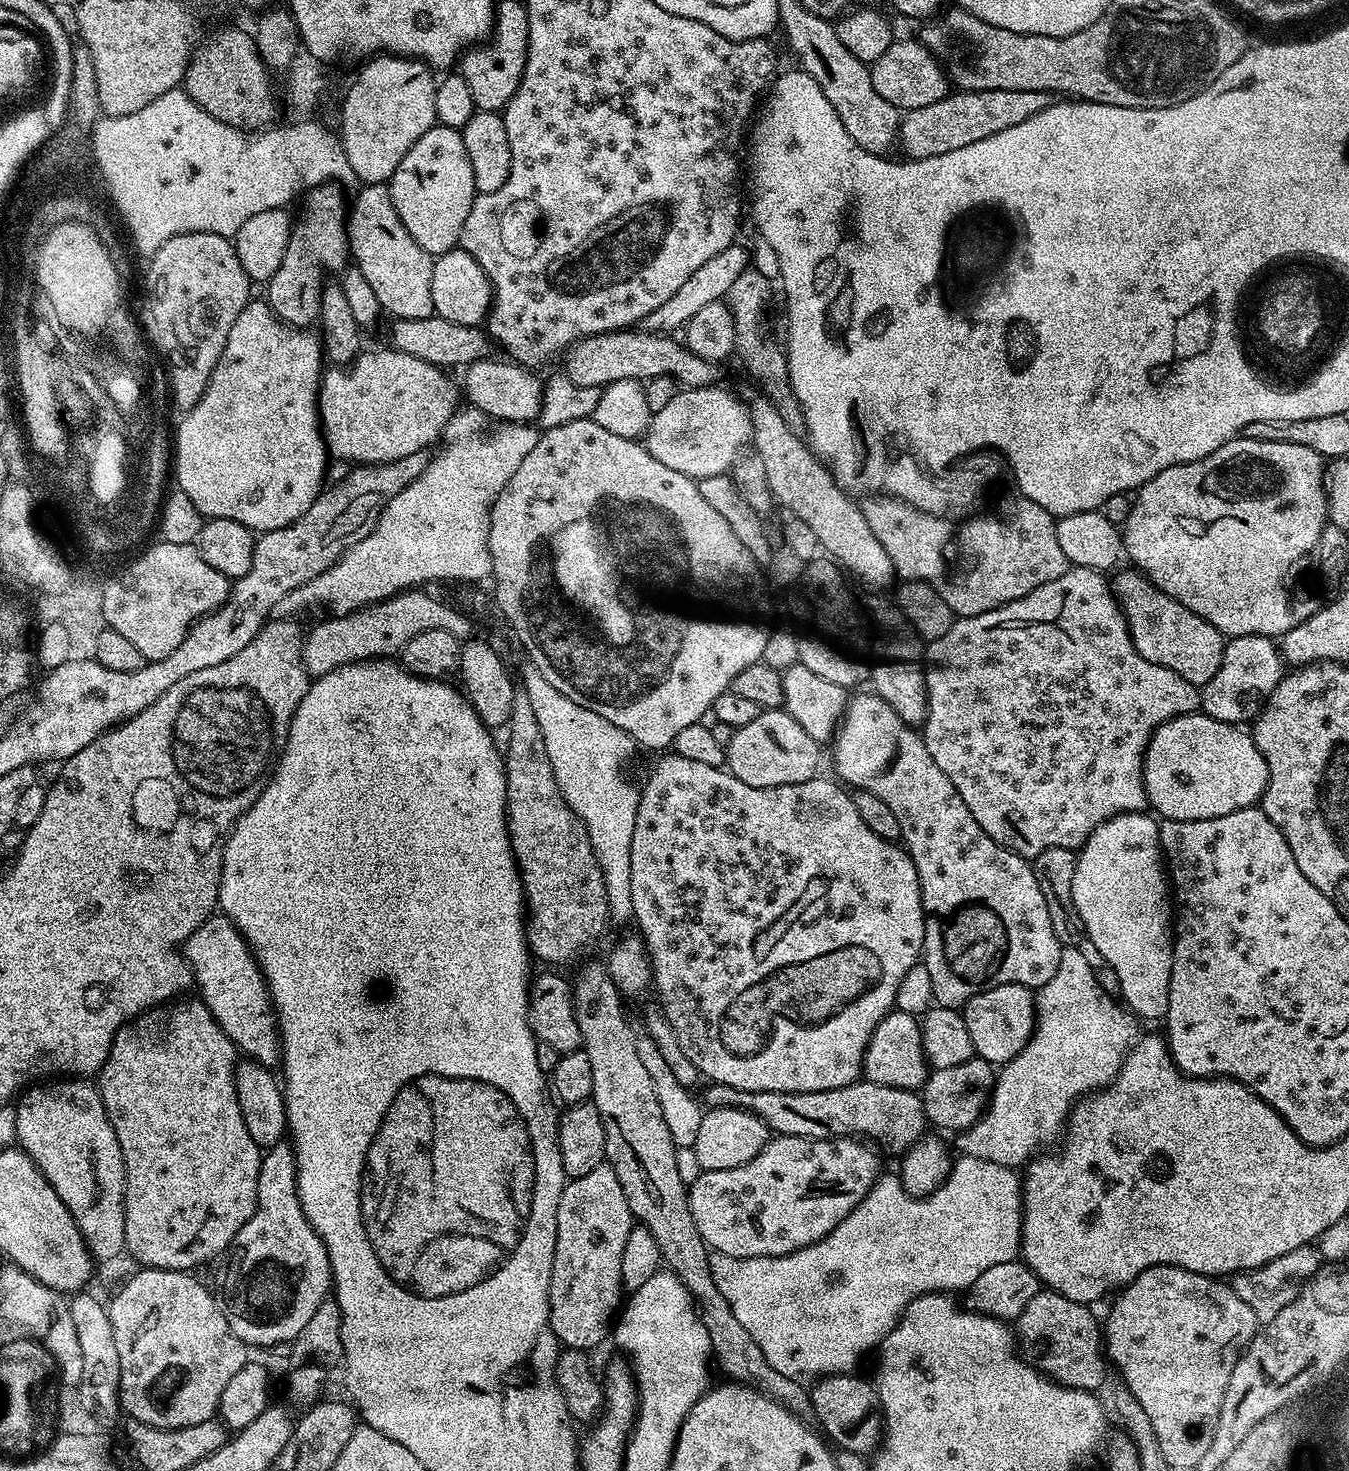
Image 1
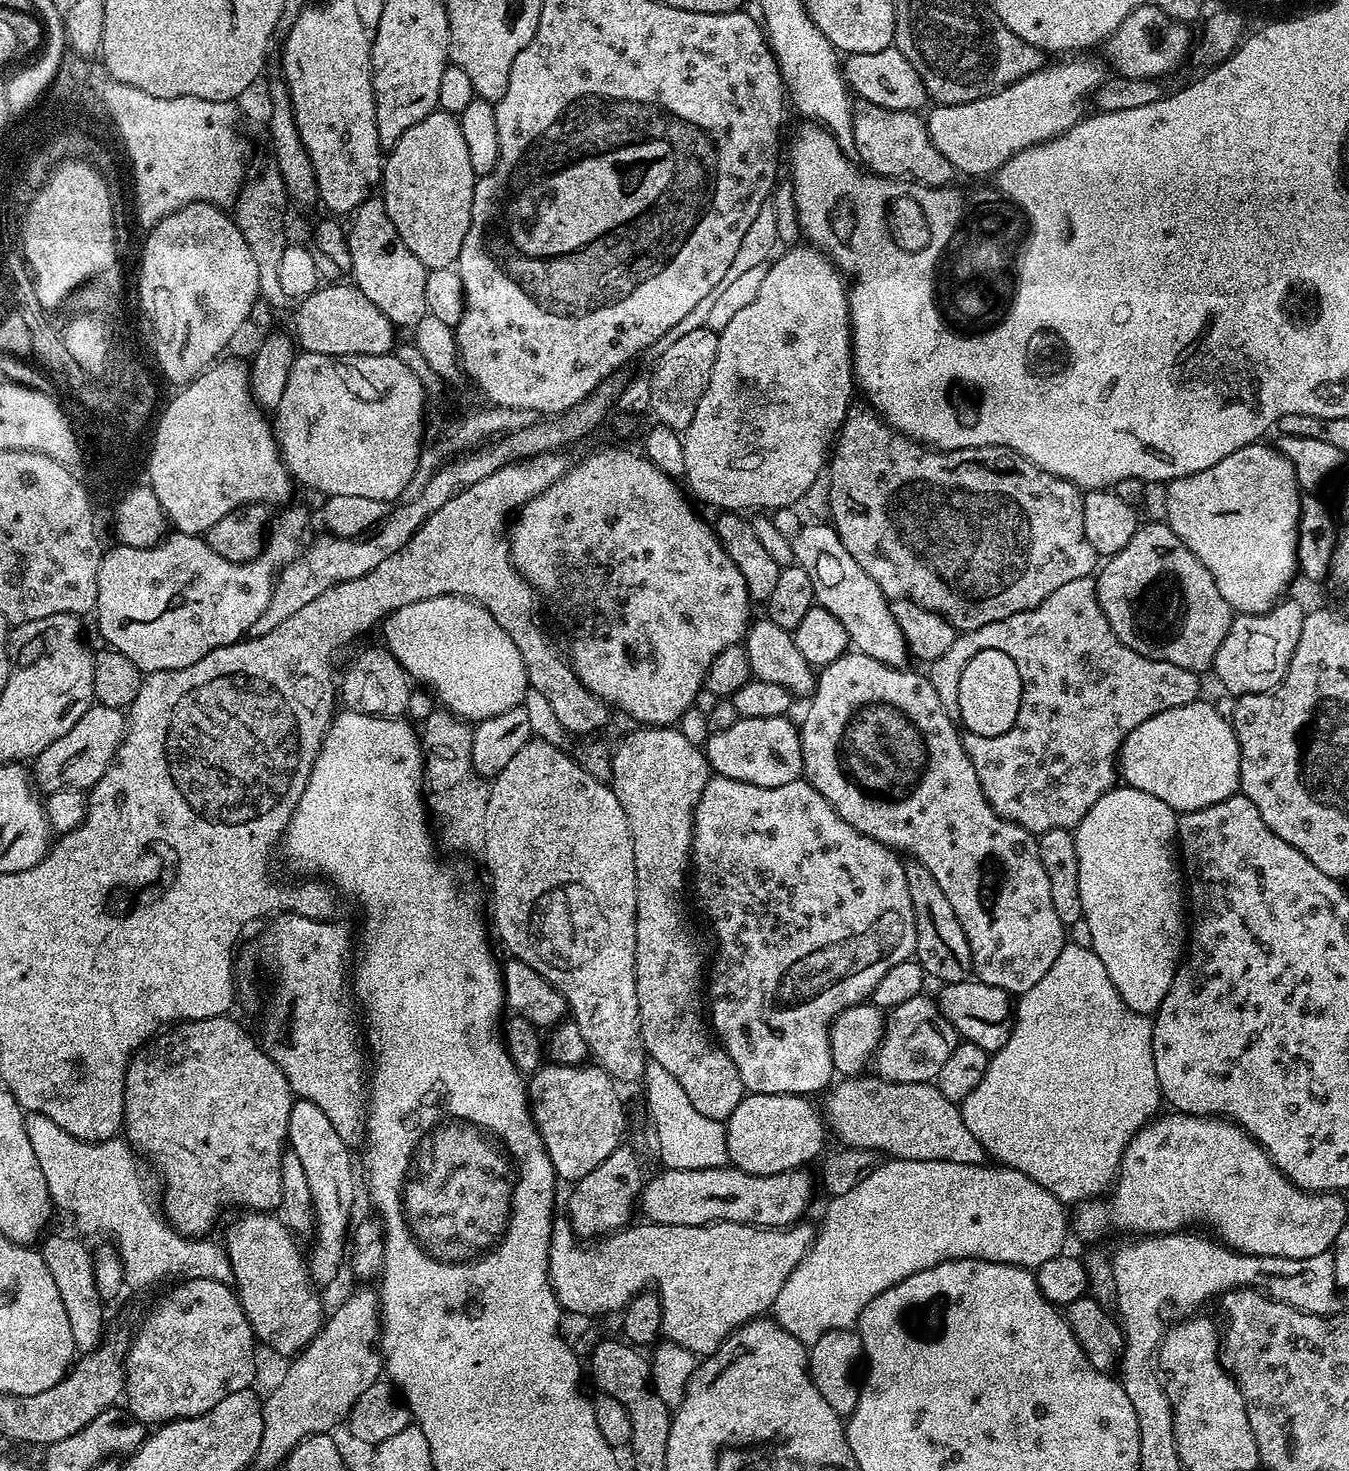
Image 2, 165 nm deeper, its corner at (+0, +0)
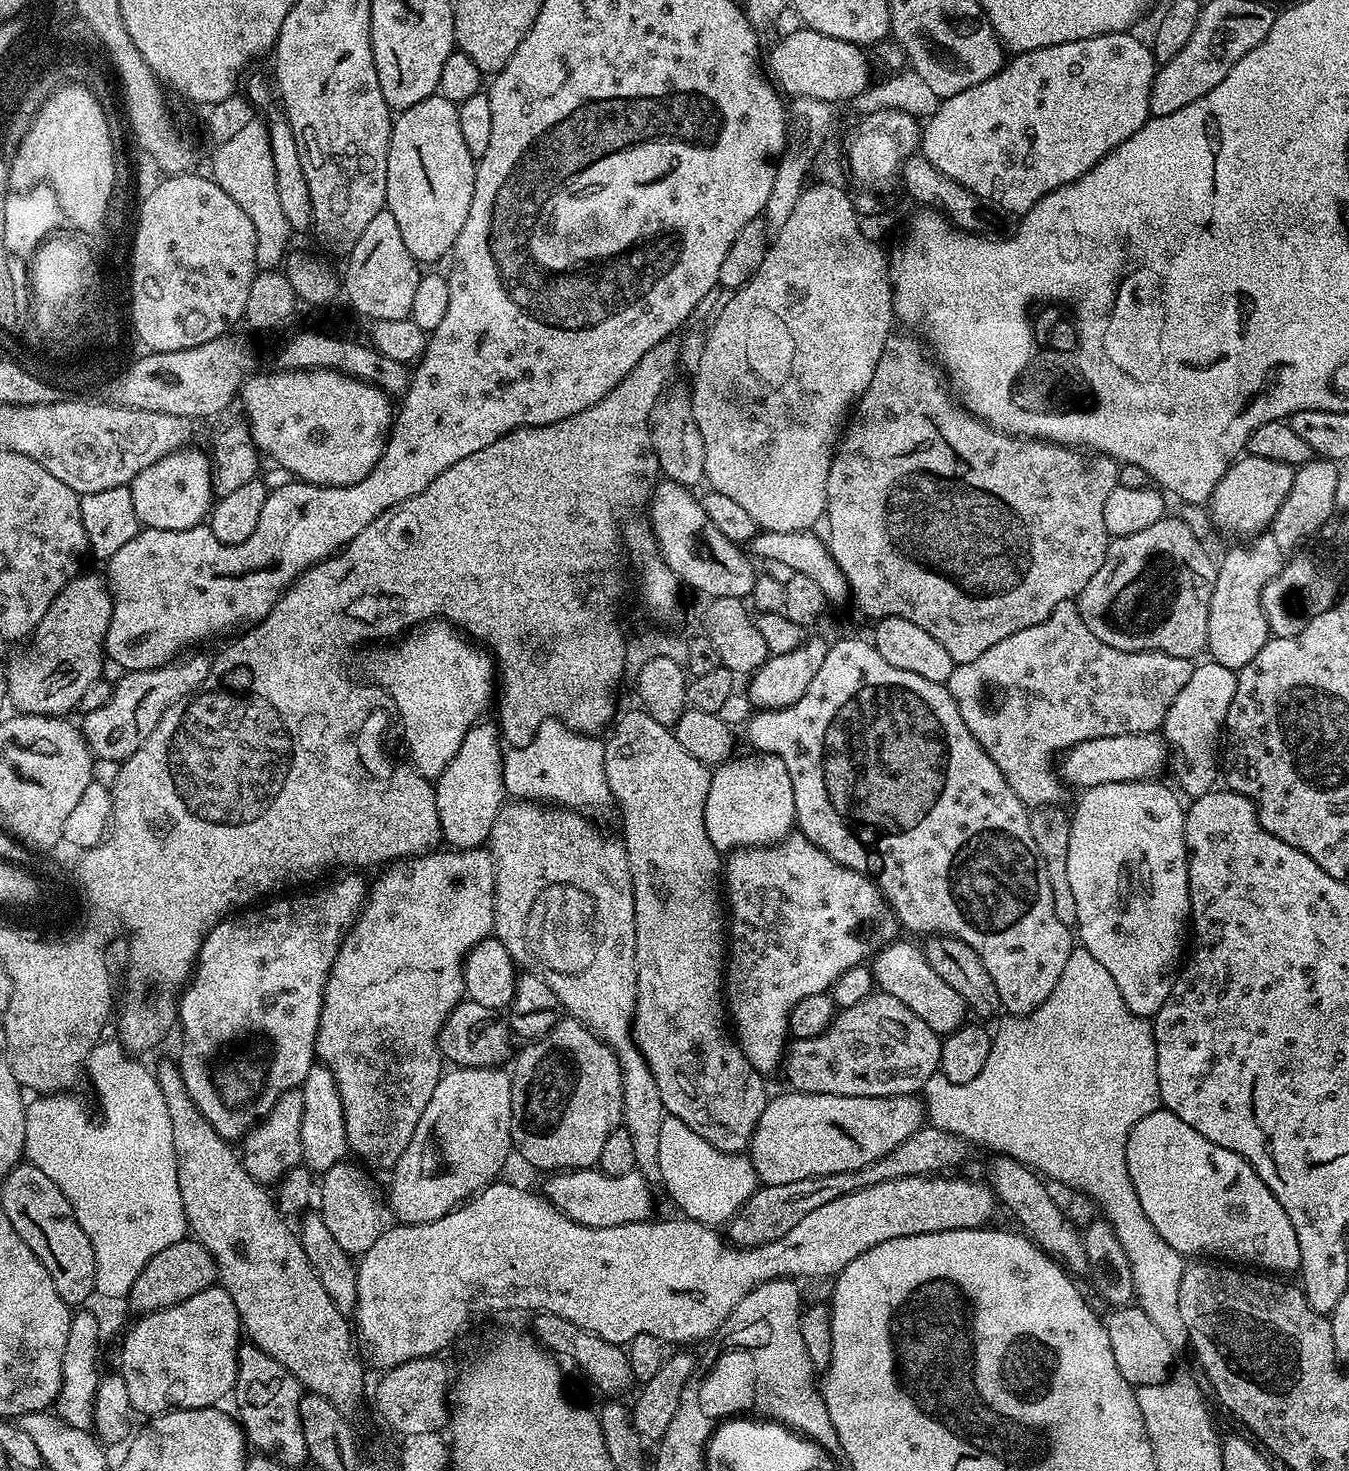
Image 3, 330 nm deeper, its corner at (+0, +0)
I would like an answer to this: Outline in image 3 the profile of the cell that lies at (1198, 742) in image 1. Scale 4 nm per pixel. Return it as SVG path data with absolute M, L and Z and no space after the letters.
M1159 731L1103 736L1075 744L1063 753L1058 772L1065 785L1077 784L1080 790L1127 780L1156 780L1170 760L1168 741Z

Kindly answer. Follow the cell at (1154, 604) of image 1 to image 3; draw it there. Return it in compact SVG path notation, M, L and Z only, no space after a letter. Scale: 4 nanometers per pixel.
M1165 518L1138 530L1138 534L1115 537L1109 543L1108 553L1098 566L1098 574L1086 582L1078 597L1078 607L1086 626L1106 646L1127 652L1161 652L1174 658L1192 660L1208 646L1210 626L1210 598L1216 581L1217 565L1212 564L1206 549L1184 520Z

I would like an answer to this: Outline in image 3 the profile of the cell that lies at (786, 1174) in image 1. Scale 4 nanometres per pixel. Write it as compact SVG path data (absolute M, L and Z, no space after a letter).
M590 1167L560 1170L547 1179L542 1189L543 1195L559 1212L582 1226L626 1226L647 1221L653 1215L651 1192L654 1188L641 1172L633 1170L621 1176L607 1176L605 1172Z

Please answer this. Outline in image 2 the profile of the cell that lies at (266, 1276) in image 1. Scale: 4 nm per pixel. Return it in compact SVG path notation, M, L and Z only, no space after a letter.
M299 1098L292 1101L286 1144L298 1156L299 1161L302 1162L303 1173L306 1174L307 1185L310 1188L310 1198L312 1199L312 1206L315 1212L314 1237L316 1236L316 1245L313 1246L312 1253L307 1253L306 1263L313 1285L321 1286L320 1284L330 1283L339 1274L340 1263L343 1260L345 1263L346 1260L344 1239L347 1236L349 1239L350 1225L353 1223L352 1207L356 1204L356 1176L352 1173L352 1158L348 1154L350 1148L349 1145L342 1142L338 1130L334 1130L333 1124L330 1123L330 1118L326 1118L326 1114L322 1114L319 1106L314 1106L314 1102L306 1102Z

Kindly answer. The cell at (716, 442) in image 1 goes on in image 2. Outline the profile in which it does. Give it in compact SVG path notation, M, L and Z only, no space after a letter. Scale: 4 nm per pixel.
M793 246L781 252L769 263L768 273L766 278L763 279L762 286L758 289L758 296L754 298L754 302L739 310L738 314L731 318L725 328L718 332L717 357L714 358L714 368L710 371L709 384L697 402L693 420L688 428L685 428L682 432L682 443L684 445L683 479L688 480L689 489L687 488L687 491L693 497L696 495L702 503L713 504L716 510L727 510L740 514L745 511L743 508L775 510L782 507L796 506L810 486L813 485L814 478L817 477L819 470L825 467L830 456L830 449L833 447L840 427L844 425L844 420L848 417L849 407L853 403L852 315L848 312L848 288L846 287L845 277L840 269L819 248Z

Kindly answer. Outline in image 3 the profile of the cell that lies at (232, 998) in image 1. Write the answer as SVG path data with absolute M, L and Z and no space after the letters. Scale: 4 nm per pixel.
M481 846L478 848L465 848L463 850L437 850L426 856L417 856L412 859L404 858L399 862L392 862L383 869L384 873L377 878L376 881L371 881L370 891L367 893L364 901L364 906L360 910L360 915L352 922L351 928L348 929L345 937L340 942L340 949L332 963L332 969L328 975L328 981L324 987L324 1001L322 1002L322 1010L320 1011L320 1021L316 1030L316 1054L319 1063L326 1065L332 1071L338 1086L338 1094L342 1098L342 1106L344 1107L344 1121L346 1122L346 1138L348 1139L348 1147L353 1153L357 1152L361 1156L363 1163L369 1169L384 1168L384 1170L391 1170L398 1162L398 1158L402 1158L402 1150L406 1150L406 1146L410 1142L410 1138L414 1134L414 1126L418 1126L418 1118L422 1118L422 1110L426 1110L426 1102L430 1102L430 1094L434 1094L434 1086L438 1086L440 1077L442 1075L442 1057L440 1054L440 1030L444 1025L446 1018L456 1009L456 1005L461 1000L465 999L466 993L464 991L464 957L468 955L468 951L474 946L478 946L478 942L482 942L487 936L493 935L494 932L494 878L496 871L494 870L494 862L492 861L492 854L487 847Z

